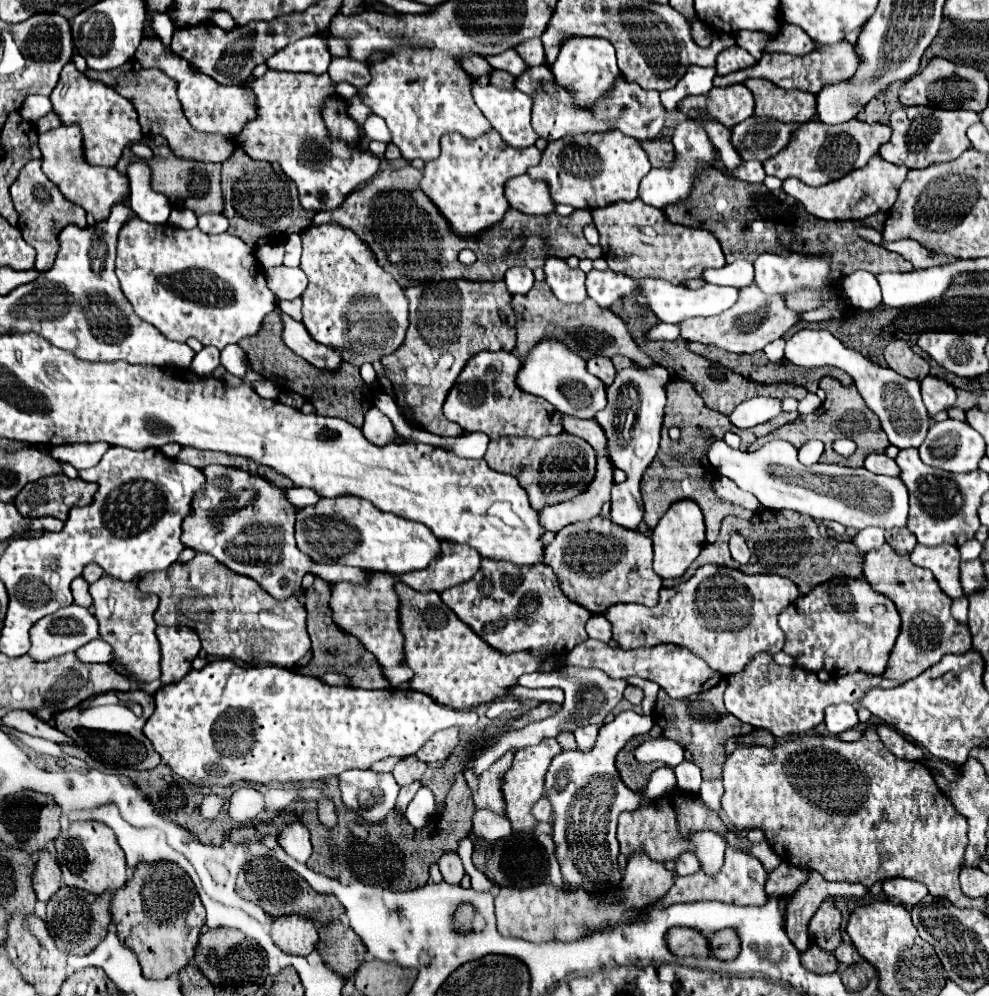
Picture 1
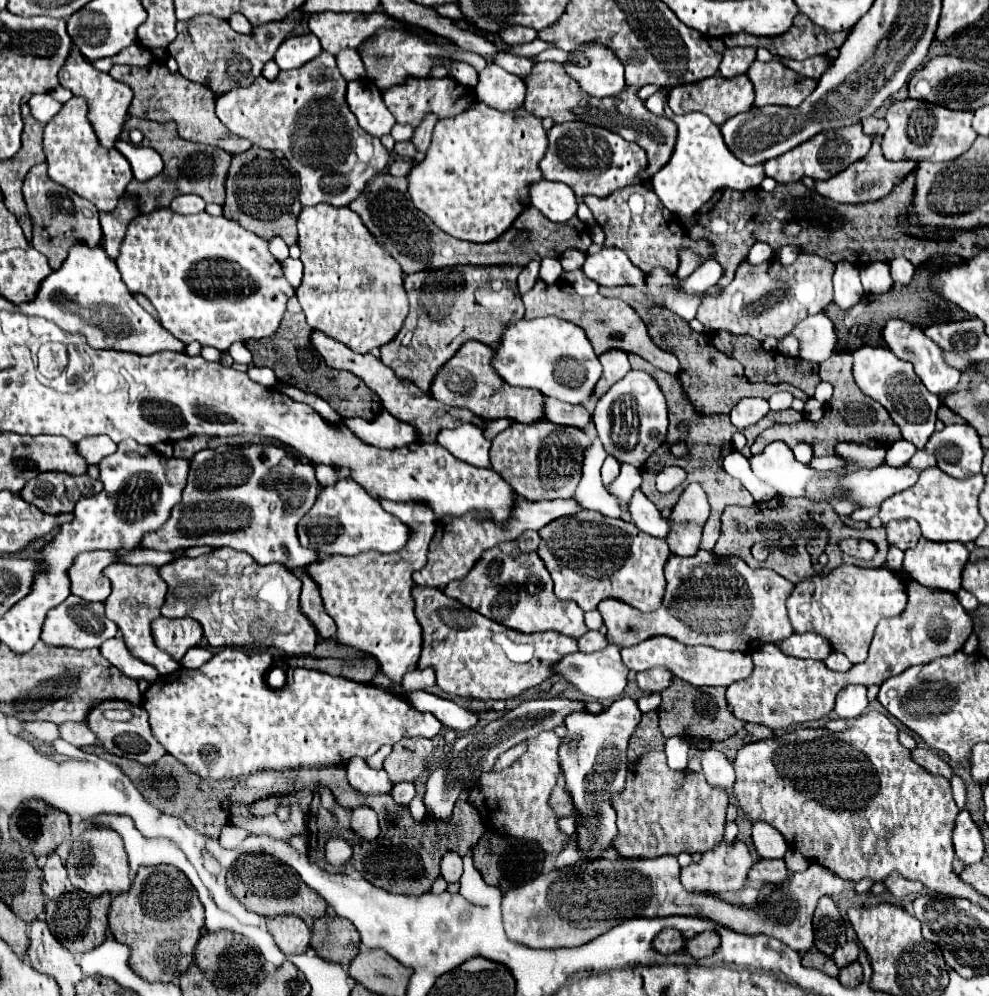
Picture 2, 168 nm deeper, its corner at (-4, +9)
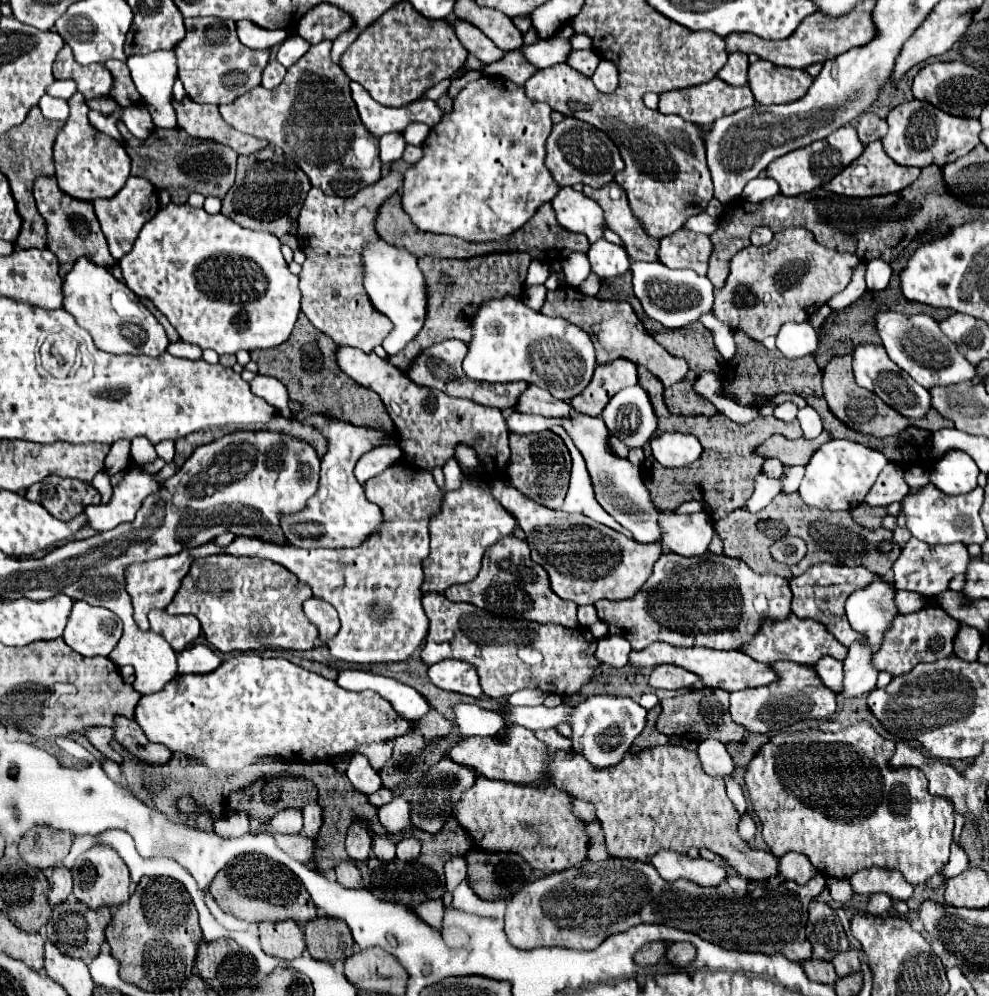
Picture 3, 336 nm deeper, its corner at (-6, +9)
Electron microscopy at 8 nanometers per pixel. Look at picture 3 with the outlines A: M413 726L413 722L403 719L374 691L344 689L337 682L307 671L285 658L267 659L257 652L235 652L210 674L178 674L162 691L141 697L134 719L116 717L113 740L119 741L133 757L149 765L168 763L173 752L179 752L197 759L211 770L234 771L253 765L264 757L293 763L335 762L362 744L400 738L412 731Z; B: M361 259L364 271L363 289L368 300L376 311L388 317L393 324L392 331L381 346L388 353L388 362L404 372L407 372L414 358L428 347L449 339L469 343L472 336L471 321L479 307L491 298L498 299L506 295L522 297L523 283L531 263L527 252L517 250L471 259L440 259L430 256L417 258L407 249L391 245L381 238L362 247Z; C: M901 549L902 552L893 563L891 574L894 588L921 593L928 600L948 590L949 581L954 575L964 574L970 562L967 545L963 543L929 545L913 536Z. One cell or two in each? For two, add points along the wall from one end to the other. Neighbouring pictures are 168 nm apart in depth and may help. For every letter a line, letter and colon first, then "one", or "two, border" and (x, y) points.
A: two, border (134, 718), (147, 738), (152, 742), (165, 745), (172, 752)
B: two, border (419, 258), (417, 265), (424, 278), (427, 298), (423, 326), (400, 350), (389, 356)
C: one

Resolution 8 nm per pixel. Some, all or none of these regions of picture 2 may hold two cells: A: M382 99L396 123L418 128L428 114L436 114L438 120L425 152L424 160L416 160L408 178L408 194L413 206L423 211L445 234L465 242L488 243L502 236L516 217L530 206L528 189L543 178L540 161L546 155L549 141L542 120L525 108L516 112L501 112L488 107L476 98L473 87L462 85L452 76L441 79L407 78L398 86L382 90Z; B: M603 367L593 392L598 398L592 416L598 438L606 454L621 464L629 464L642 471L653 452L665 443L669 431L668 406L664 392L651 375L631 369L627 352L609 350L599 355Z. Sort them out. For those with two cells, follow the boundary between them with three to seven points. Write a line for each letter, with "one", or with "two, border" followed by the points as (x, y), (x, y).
A: two, border (478, 101), (454, 116), (438, 119)
B: two, border (631, 369), (615, 383), (598, 398)

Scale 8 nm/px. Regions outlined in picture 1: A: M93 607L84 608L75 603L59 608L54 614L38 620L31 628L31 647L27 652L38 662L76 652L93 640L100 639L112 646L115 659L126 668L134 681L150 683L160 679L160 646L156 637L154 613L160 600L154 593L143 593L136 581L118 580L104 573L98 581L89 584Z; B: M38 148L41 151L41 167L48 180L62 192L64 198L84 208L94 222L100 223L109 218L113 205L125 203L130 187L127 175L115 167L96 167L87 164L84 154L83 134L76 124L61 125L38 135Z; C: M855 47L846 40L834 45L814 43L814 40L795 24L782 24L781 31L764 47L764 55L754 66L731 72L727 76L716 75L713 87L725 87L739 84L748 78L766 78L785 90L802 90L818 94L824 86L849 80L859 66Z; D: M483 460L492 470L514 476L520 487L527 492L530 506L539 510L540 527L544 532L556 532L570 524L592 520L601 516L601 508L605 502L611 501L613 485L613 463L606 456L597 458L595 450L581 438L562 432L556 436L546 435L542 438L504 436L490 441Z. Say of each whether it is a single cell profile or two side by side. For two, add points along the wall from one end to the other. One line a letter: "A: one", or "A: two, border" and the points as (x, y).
A: two, border (92, 608), (91, 610), (97, 619), (98, 633), (101, 636)
B: one
C: two, border (817, 44), (815, 50), (804, 55), (793, 55), (785, 52), (764, 53)
D: two, border (597, 458), (595, 472), (583, 491), (571, 499), (553, 503), (539, 511)

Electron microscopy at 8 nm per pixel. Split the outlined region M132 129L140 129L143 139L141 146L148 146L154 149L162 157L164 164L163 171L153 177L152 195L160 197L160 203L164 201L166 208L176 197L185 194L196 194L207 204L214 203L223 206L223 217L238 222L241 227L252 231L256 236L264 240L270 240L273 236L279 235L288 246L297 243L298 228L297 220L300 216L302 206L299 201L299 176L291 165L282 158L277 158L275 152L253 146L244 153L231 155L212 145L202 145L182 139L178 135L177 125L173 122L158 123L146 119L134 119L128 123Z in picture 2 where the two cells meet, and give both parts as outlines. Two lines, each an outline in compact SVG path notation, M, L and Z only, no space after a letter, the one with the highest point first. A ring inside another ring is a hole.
M134 119L128 123L132 129L140 129L143 139L141 146L148 146L154 149L162 157L164 164L163 171L153 177L152 195L160 197L160 203L164 201L166 208L176 197L185 194L196 194L207 204L214 203L223 206L225 201L225 181L231 154L212 145L202 145L182 139L178 135L177 125L173 122L158 123L146 119Z
M253 146L244 153L231 155L231 164L225 181L225 201L223 204L223 217L238 222L241 227L252 231L264 240L270 240L279 235L288 246L297 243L297 220L302 206L299 201L299 176L291 165L282 158L277 158L275 152Z

